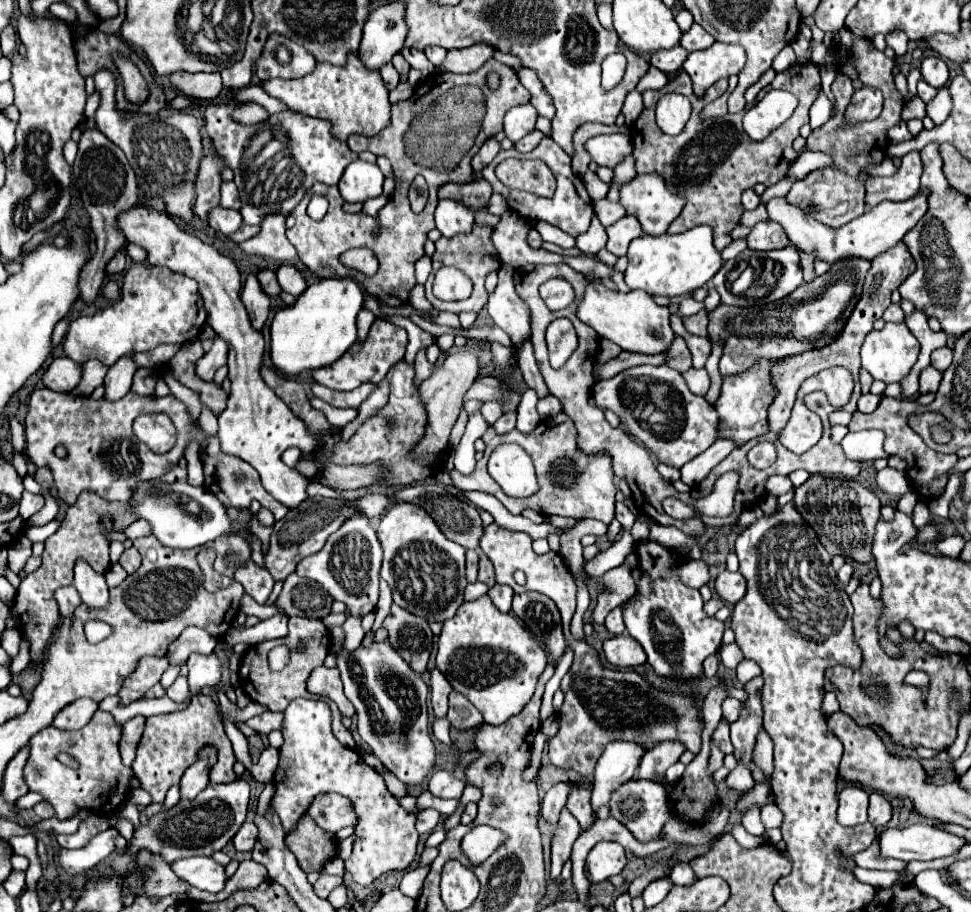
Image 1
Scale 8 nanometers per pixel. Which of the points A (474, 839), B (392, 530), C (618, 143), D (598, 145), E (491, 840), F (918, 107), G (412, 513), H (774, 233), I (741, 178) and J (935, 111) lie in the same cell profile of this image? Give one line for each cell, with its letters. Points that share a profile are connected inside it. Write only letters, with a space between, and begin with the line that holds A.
A E
B G
C D
F
H
I
J

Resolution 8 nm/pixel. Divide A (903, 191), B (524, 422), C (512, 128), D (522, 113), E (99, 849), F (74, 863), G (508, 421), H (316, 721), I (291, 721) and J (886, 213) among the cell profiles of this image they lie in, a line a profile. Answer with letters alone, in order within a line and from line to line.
A
B
C D
E F
G
H I
J

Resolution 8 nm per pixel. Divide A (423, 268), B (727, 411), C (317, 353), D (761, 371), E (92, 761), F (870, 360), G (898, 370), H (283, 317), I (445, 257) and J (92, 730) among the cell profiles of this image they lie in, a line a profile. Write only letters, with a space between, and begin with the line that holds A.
A
B D
C H
E J
F G
I

